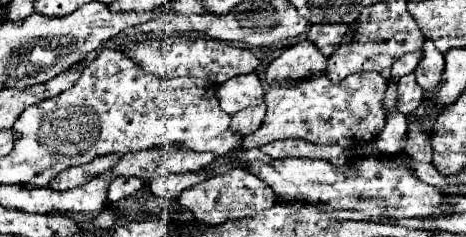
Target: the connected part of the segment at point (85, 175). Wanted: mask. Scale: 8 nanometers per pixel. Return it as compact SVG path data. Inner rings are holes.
M111 155L111 157L97 157L95 161L87 163L87 165L77 165L71 169L65 169L63 173L59 173L49 189L53 191L67 191L79 185L85 185L87 181L91 181L91 177L97 177L99 173L105 173L107 169L111 169L115 163L119 161L119 155Z

